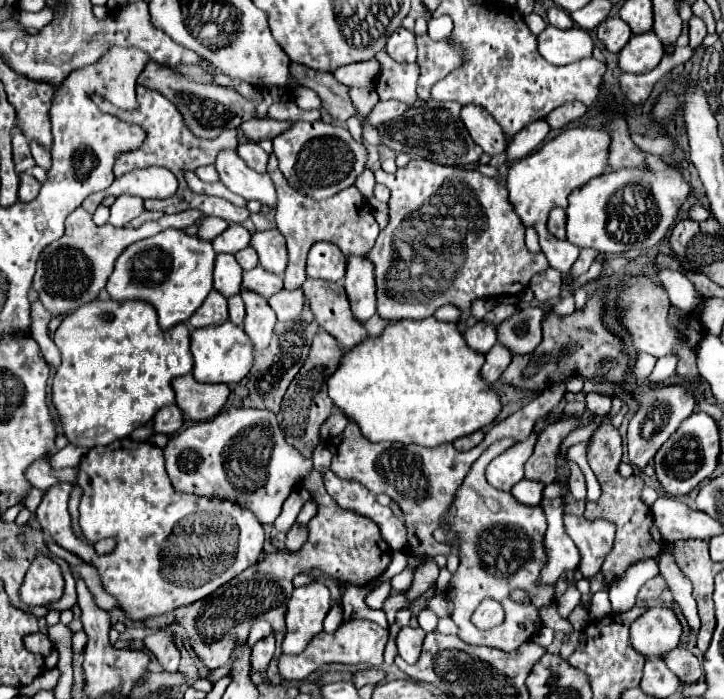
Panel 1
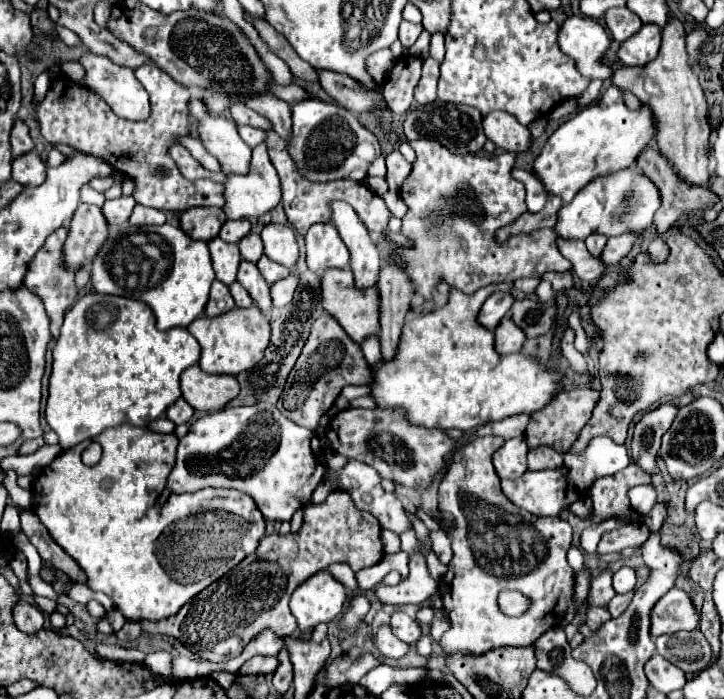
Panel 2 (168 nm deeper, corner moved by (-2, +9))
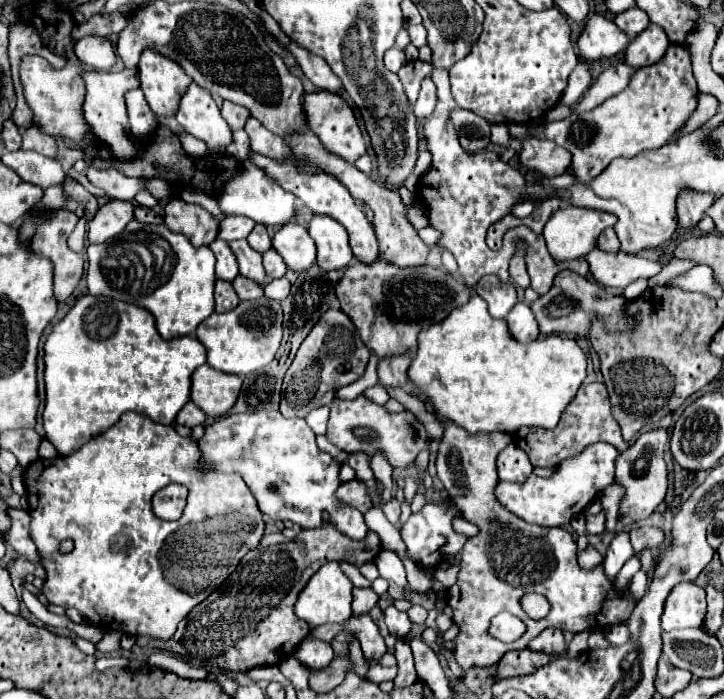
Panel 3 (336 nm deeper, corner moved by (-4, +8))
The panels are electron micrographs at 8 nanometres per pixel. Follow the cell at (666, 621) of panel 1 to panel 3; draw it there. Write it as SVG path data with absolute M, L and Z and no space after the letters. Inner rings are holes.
M680 583L676 585L666 603L662 615L662 629L686 629L700 627L706 615L706 591L696 583Z

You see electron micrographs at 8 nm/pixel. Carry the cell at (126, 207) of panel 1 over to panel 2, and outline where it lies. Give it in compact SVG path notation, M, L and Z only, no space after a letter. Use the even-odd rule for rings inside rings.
M122 196L122 198L116 198L116 200L106 200L102 212L104 212L110 226L118 226L118 224L124 224L130 218L134 206L136 206L136 202L134 202L132 196Z

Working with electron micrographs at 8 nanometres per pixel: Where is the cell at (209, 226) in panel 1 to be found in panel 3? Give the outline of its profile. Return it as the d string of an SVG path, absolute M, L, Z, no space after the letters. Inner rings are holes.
M170 199L164 207L164 225L174 233L186 235L192 245L210 245L218 237L220 223L200 205Z

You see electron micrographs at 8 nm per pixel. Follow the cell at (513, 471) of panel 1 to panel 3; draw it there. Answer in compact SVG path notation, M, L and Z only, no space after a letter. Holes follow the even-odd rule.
M510 443L500 455L498 455L498 475L504 481L512 483L524 483L532 473L532 463L528 455L516 445Z

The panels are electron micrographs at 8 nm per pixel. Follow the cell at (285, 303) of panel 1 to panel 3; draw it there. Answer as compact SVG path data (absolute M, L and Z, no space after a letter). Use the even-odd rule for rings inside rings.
M280 277L280 279L274 279L270 283L264 285L264 293L268 299L274 299L274 301L282 301L284 297L288 297L290 293L290 281L286 277Z

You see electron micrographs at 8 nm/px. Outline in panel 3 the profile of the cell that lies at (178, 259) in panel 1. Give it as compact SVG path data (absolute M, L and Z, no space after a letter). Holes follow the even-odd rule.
M130 221L126 229L100 243L100 245L88 245L88 291L90 295L104 295L118 301L126 301L138 307L148 309L156 319L156 329L164 339L176 339L184 335L196 335L196 327L214 313L214 253L210 247L194 247L188 237L180 233L172 233L166 229L166 225L148 225L140 221Z

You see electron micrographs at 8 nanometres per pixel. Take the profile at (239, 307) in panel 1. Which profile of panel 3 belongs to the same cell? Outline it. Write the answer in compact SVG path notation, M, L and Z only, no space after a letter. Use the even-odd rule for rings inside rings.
M238 275L236 281L232 281L232 285L234 285L234 289L236 289L236 293L238 293L238 297L242 301L258 299L258 297L264 295L264 289L260 287L260 283L256 283L256 281L248 279L248 277L242 277L242 275Z

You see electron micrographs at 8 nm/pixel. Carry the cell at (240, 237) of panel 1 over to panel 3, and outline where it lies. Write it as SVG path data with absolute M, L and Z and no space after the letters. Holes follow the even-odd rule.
M232 215L232 217L226 217L222 223L220 223L220 231L218 231L218 237L224 239L224 241L234 241L234 239L246 239L250 235L250 231L254 229L254 221L248 219L248 217L240 217L240 215Z

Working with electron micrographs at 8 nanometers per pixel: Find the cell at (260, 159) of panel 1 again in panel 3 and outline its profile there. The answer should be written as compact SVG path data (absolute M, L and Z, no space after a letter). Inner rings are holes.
M250 161L242 163L240 175L236 175L232 181L226 183L222 195L218 197L218 205L226 215L246 215L258 223L264 223L268 227L284 227L294 215L296 215L296 197L282 187L278 187L276 181L270 177L264 177L264 171L254 167Z

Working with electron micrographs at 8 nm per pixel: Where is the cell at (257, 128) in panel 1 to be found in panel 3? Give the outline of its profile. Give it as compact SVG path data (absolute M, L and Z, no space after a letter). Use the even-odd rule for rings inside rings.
M224 101L220 111L222 111L222 117L228 121L228 125L232 129L242 129L246 119L250 117L250 111L246 107L240 107L240 105L232 103L232 101Z

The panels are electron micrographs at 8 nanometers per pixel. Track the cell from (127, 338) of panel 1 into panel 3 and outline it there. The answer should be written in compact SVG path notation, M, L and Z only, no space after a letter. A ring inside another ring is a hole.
M84 295L68 311L68 315L54 325L44 343L44 431L46 439L60 455L70 455L88 443L92 437L112 427L122 413L144 413L156 423L174 425L180 409L190 401L190 377L196 367L206 363L206 349L196 337L178 337L166 341L154 327L154 317L146 309L130 303L108 303L104 297Z

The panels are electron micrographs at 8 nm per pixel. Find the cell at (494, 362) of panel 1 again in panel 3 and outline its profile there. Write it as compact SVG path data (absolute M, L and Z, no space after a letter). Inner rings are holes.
M516 303L508 315L508 325L516 341L530 343L538 339L540 331L536 325L536 317L532 317L532 309L526 303Z

